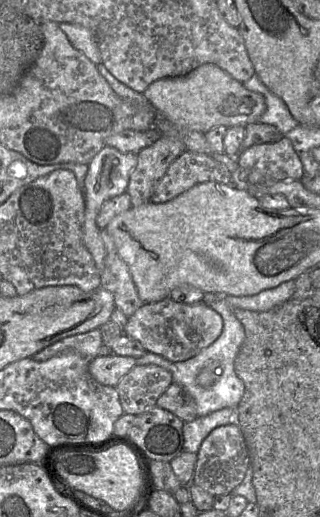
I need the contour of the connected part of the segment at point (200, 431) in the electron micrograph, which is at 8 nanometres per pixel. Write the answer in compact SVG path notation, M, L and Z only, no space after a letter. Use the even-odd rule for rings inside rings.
M223 408L193 421L184 422L183 452L197 453L204 439L218 426L235 423L235 408Z

